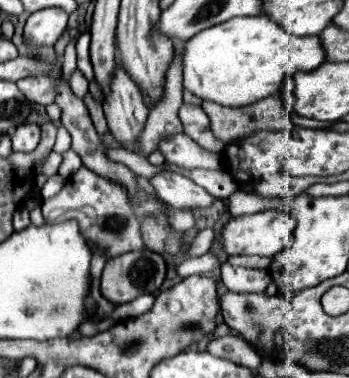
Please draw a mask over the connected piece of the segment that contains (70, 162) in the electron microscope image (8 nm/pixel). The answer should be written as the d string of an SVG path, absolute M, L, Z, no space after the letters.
M72 149L66 151L62 157L64 157L64 161L62 161L62 165L60 165L58 175L60 175L62 179L70 179L70 177L82 167L82 161L80 161L80 157L78 157Z

